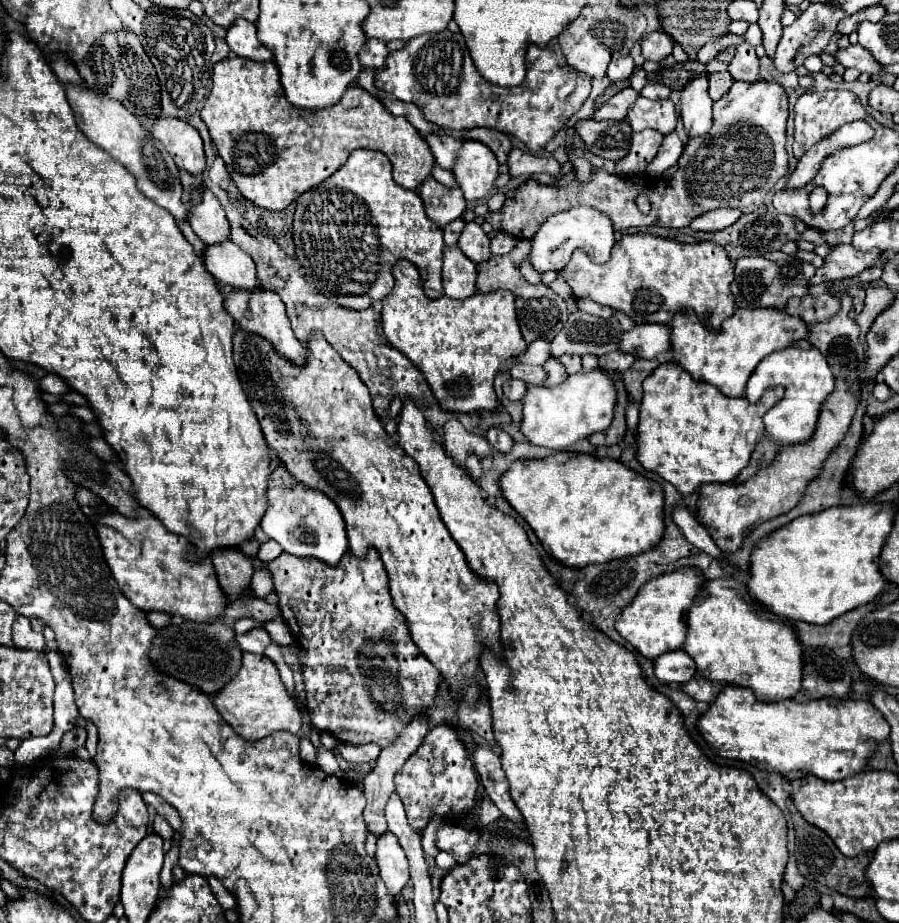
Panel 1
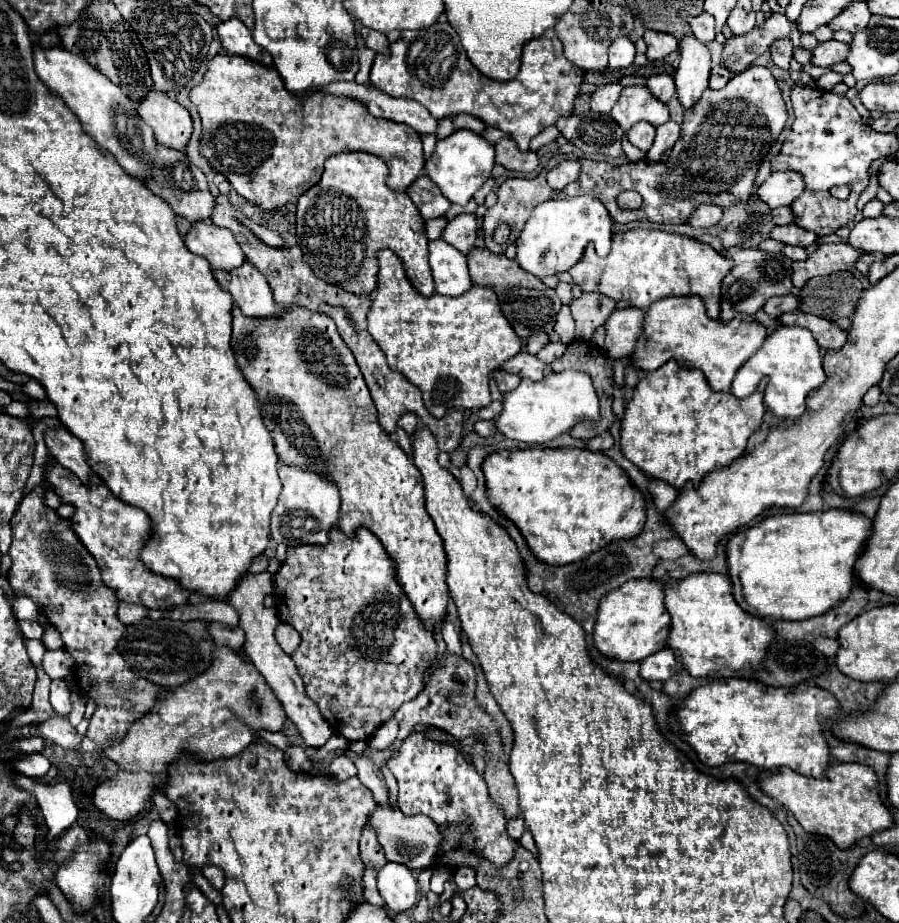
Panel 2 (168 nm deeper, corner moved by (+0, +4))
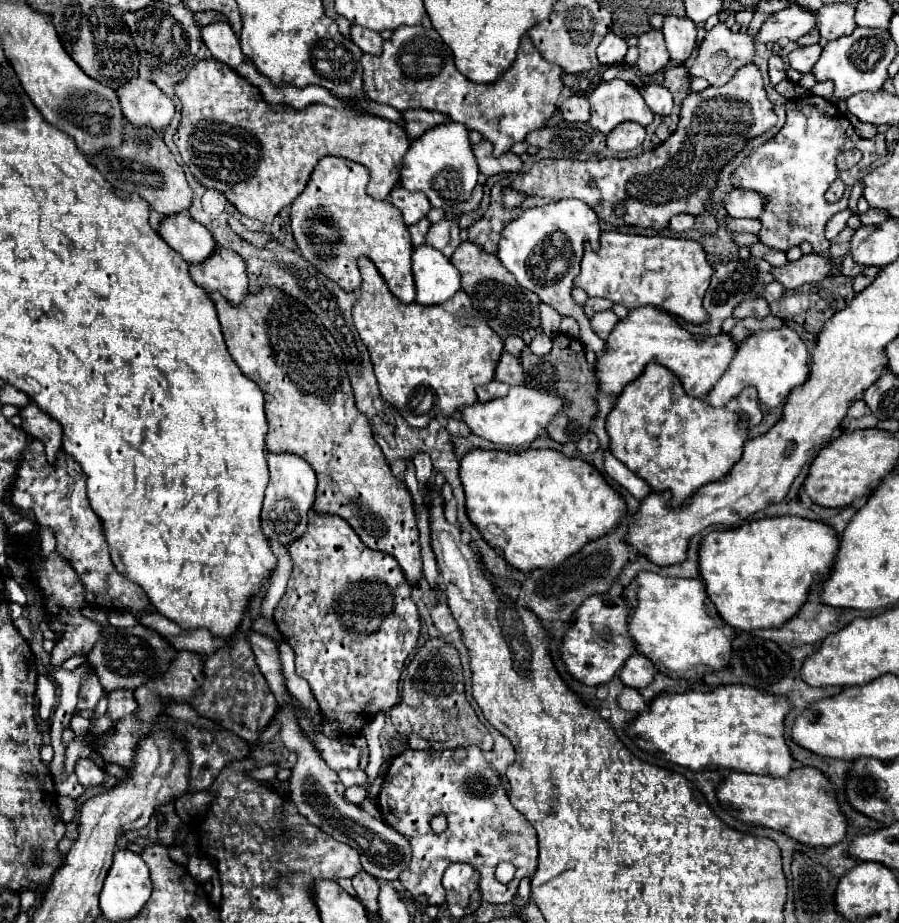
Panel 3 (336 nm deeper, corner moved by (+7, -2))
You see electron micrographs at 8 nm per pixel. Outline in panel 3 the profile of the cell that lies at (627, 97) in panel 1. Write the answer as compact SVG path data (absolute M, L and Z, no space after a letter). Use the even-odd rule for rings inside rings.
M572 95L570 99L566 99L562 103L562 115L566 121L574 123L574 121L586 121L590 119L590 103L586 95Z

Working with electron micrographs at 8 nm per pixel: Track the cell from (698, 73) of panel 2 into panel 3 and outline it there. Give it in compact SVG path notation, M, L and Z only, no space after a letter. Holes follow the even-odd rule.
M668 15L664 21L664 39L672 61L688 61L696 47L698 29L688 17Z

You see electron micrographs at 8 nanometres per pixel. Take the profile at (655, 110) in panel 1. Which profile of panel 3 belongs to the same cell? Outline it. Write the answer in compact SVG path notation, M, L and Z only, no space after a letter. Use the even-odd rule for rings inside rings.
M622 79L602 81L588 97L592 105L588 123L602 133L610 133L624 121L636 121L642 127L648 127L654 121L654 113L648 111L640 91Z

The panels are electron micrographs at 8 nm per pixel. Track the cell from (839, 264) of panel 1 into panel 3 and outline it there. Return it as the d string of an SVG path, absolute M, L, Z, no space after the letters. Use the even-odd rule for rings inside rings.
M810 253L784 267L774 267L772 273L774 273L776 281L784 285L784 289L796 289L804 283L824 281L830 275L832 267L834 267L834 263L830 259L826 259L818 253Z

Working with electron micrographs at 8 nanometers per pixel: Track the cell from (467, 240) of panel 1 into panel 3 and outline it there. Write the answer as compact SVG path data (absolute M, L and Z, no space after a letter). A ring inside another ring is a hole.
M444 219L444 221L434 223L430 227L428 235L426 235L426 243L432 245L434 249L438 249L442 255L452 257L452 253L460 245L460 227L458 227L458 221Z

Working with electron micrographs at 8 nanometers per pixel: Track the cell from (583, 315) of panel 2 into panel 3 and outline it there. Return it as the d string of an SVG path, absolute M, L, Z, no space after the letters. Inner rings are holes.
M590 297L584 305L582 305L582 309L584 309L584 313L586 313L586 317L590 319L592 315L596 315L596 313L600 313L600 311L604 311L604 309L612 309L612 301L606 301L606 299L594 299L594 297Z

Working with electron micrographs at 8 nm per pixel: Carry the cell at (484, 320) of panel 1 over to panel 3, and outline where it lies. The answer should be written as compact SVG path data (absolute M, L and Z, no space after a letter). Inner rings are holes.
M360 257L358 267L362 273L362 287L360 287L362 295L352 309L352 317L360 339L370 349L382 397L388 403L392 403L412 427L426 427L426 423L440 413L444 417L450 417L460 407L474 405L478 401L476 387L490 383L494 379L496 359L500 359L500 355L504 353L502 347L504 341L488 327L486 319L472 307L468 293L458 291L454 299L448 299L448 303L442 305L430 305L430 307L424 307L420 303L406 305L392 295L384 277L368 257Z

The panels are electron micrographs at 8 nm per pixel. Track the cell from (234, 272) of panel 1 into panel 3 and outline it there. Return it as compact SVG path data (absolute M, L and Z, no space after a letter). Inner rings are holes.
M188 213L168 215L158 233L188 263L204 263L218 247L214 235L204 225L190 219Z

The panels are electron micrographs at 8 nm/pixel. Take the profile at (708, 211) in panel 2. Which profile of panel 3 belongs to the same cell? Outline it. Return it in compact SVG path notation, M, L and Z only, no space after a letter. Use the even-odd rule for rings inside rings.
M676 215L670 219L670 227L674 231L690 231L694 227L694 221L696 221L696 217L692 217L692 215Z

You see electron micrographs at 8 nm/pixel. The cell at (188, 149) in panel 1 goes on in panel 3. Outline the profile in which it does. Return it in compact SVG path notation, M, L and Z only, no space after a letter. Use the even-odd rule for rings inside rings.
M132 79L118 89L118 97L124 117L134 127L152 127L162 135L174 117L174 101L148 79Z

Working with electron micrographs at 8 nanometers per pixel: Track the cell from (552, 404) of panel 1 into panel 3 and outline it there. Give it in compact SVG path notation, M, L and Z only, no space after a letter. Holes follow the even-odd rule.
M520 385L520 387L510 387L506 397L464 407L462 419L470 427L470 431L474 431L482 439L488 439L500 445L522 447L536 441L538 435L548 427L548 423L552 423L552 419L560 415L560 411L564 411L564 407L568 407L568 403L562 395L542 393L532 387Z

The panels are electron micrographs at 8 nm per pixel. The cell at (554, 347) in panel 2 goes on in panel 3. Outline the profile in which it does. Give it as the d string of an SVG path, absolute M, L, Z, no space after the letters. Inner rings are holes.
M538 335L538 337L532 339L532 343L530 343L528 347L530 347L530 351L532 351L534 355L544 357L544 355L548 355L548 351L552 349L552 341L550 341L550 337L546 337L546 335Z

